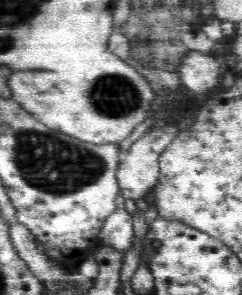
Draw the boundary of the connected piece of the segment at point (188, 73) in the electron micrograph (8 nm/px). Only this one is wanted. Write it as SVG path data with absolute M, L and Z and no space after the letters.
M189 51L184 56L176 73L187 90L202 94L221 84L221 64L213 56L200 51Z

